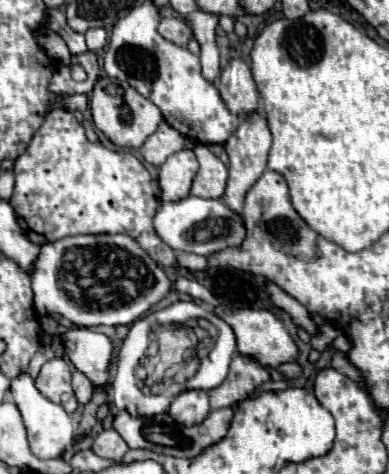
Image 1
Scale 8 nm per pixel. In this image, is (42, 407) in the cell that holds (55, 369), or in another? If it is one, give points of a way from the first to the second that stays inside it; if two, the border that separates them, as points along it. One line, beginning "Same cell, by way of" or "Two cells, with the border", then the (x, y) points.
Two cells, with the border (35, 380), (36, 388), (42, 396), (56, 404), (60, 404), (69, 415), (74, 416)

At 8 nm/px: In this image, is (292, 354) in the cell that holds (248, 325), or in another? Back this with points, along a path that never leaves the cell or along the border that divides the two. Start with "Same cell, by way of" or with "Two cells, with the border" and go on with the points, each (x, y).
Same cell, by way of (246, 329), (273, 334)

